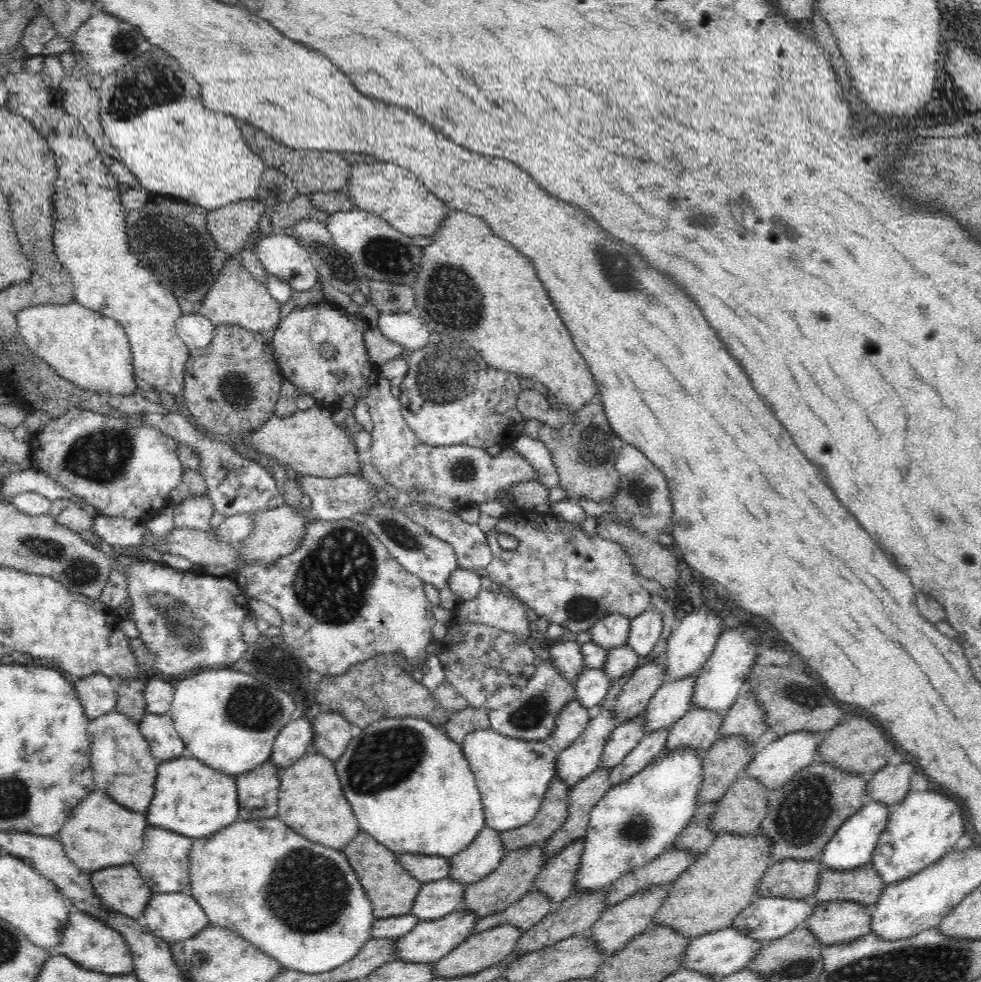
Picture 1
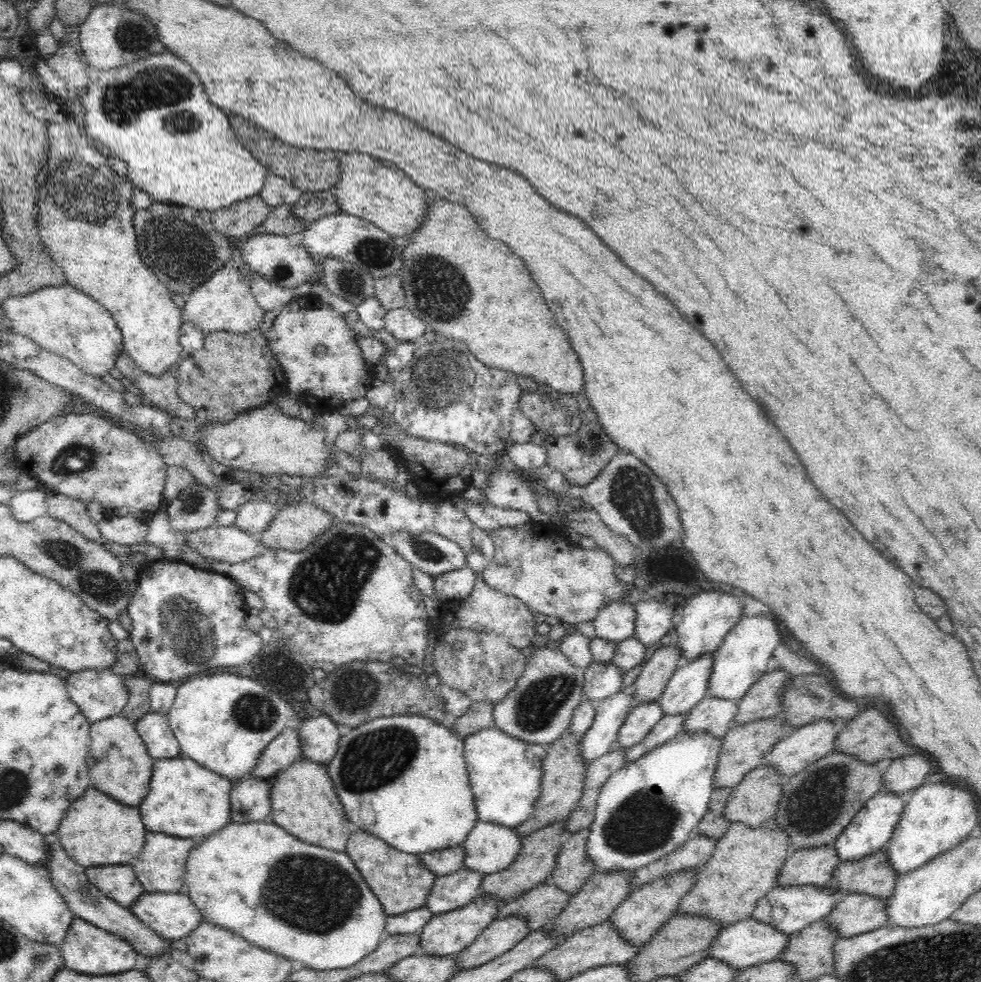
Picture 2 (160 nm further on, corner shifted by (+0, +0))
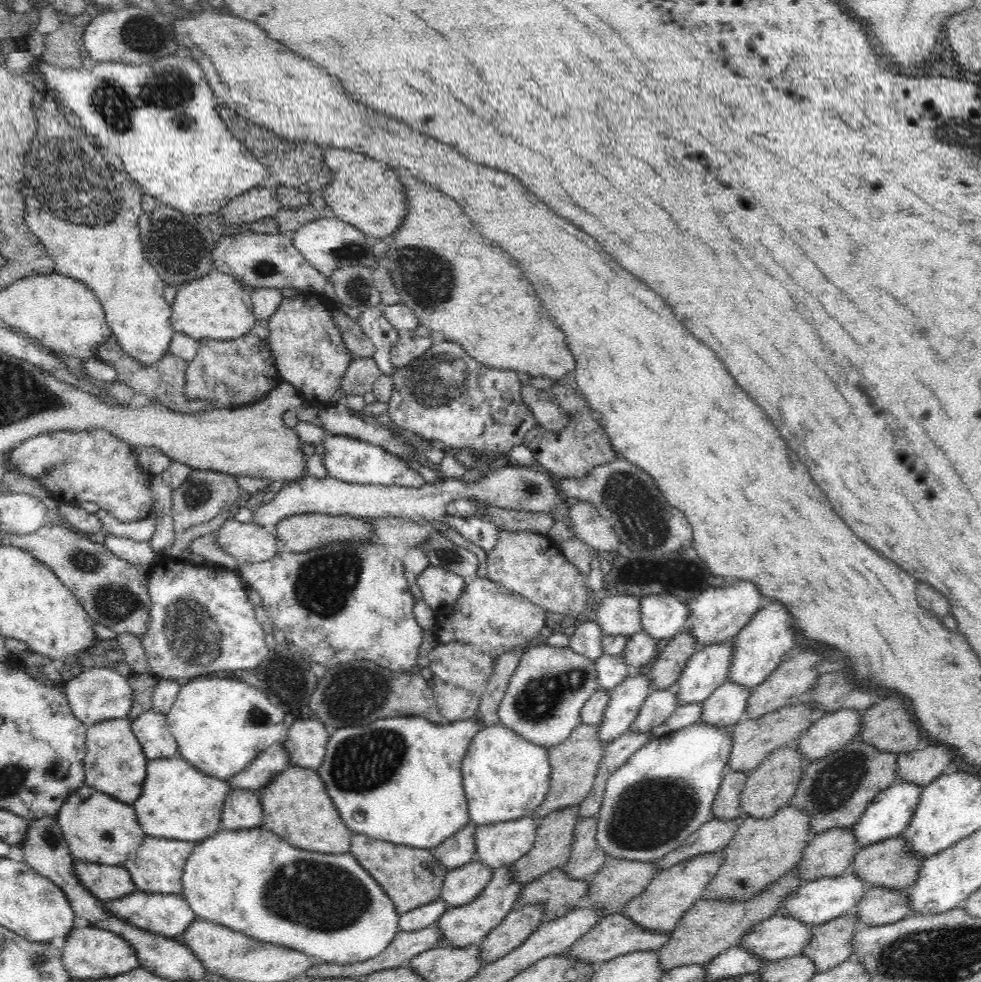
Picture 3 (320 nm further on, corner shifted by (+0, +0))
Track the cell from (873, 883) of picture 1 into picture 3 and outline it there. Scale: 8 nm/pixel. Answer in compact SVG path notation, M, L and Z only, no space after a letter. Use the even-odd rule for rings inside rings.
M903 835L887 838L882 842L860 848L852 860L852 869L866 886L880 886L887 889L903 889L906 890L916 884L918 880L918 872L922 868L922 857L914 855L910 851L910 847L906 845L907 841Z

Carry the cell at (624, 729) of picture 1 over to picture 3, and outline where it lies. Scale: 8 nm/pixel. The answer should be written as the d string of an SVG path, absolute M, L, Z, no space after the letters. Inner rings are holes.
M672 685L667 689L657 690L649 694L630 729L638 732L652 731L669 720L679 706L678 699L676 699L678 696L676 689L677 686Z

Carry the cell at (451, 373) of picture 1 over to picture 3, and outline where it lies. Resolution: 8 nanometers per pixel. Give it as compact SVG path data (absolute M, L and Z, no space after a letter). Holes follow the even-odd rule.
M457 342L432 344L428 352L410 365L397 368L393 374L393 390L386 420L396 429L412 437L443 442L452 448L463 448L484 457L508 455L513 446L522 445L526 433L536 425L534 415L522 401L523 384L518 373L510 369L494 369L480 364Z

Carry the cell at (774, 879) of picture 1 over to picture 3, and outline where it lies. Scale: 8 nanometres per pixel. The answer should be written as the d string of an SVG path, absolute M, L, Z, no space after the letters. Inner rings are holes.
M834 827L811 836L802 860L795 867L802 882L840 876L860 849L856 843L853 828Z

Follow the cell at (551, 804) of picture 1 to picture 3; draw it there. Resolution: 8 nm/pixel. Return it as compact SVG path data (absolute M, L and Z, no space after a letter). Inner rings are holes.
M580 723L564 742L549 747L548 758L551 766L550 788L544 802L538 806L532 817L538 821L550 812L580 804L592 790L604 746L598 737L598 725Z

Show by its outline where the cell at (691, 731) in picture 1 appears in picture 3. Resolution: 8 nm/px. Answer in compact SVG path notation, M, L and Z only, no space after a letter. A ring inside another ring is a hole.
M727 680L702 702L701 722L732 728L738 724L741 714L746 710L751 691L734 681Z

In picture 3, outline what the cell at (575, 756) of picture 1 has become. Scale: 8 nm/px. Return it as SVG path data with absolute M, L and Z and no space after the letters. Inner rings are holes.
M632 670L616 688L613 688L609 693L610 702L603 722L598 725L598 737L602 741L602 746L630 730L649 695L648 690L650 690L649 674L637 670Z

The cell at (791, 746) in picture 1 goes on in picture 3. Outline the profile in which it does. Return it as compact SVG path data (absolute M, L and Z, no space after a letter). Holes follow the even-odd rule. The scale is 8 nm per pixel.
M845 708L815 718L812 726L795 741L798 751L806 757L806 762L812 762L841 749L849 742L852 742L853 739L856 739L856 734L860 732L860 726L862 726L860 716L860 712L851 708Z

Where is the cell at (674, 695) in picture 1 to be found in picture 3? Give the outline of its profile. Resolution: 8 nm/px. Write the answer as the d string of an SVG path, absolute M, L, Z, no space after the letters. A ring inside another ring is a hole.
M734 638L698 647L694 651L675 683L679 706L704 702L718 686L727 681L732 666L732 650Z

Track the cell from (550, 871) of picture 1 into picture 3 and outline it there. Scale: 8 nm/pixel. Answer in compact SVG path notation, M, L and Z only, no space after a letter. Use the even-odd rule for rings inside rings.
M598 813L591 817L579 817L574 826L571 856L563 867L564 873L574 880L589 880L604 866L606 852L596 839Z

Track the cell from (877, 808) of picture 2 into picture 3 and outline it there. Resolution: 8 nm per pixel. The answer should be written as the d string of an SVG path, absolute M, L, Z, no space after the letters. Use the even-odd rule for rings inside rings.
M897 780L887 790L880 792L853 826L858 848L864 848L876 842L887 840L887 838L903 835L904 830L908 828L908 824L912 820L912 816L914 816L918 802L920 802L920 794L920 786L904 780Z

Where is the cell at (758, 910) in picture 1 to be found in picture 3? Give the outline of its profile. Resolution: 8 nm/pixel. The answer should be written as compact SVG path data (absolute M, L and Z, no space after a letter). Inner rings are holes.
M850 865L840 876L822 877L815 881L804 882L796 892L788 894L782 900L777 914L790 915L790 917L794 917L812 927L822 925L852 911L856 904L862 902L862 896L866 888L866 884L862 882L858 874L854 873L854 869Z

